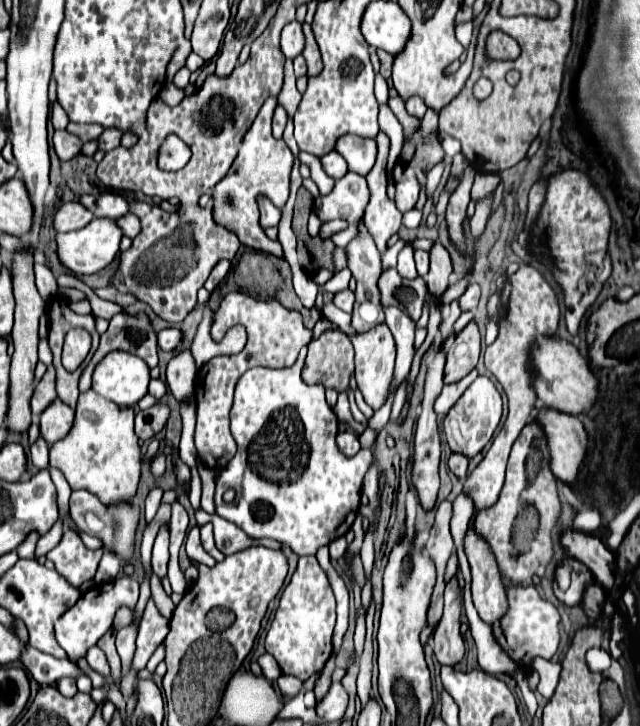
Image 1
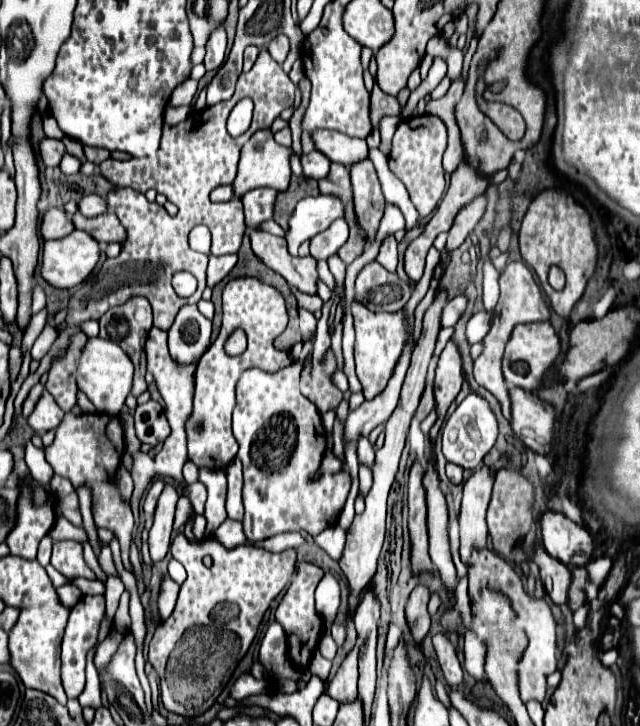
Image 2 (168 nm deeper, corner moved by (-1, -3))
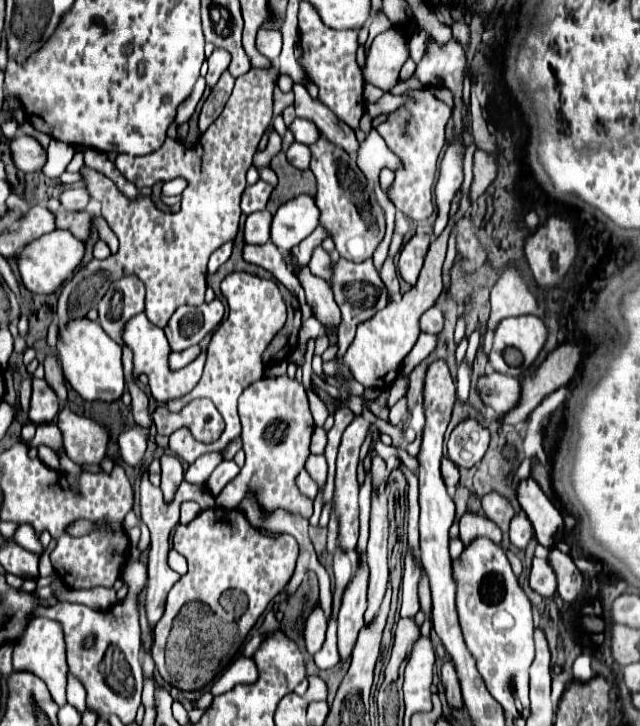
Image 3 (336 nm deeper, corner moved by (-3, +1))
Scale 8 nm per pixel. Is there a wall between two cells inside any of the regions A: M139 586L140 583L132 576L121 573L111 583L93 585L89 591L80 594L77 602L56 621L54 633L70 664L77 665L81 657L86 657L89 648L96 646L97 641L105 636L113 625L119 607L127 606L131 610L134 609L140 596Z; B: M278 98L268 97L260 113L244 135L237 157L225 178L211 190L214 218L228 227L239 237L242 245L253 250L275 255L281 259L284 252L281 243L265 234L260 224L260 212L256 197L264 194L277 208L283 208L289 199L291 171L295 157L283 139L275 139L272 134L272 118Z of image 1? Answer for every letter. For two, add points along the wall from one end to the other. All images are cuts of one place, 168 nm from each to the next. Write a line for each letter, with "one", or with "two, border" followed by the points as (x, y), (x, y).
A: one
B: one

